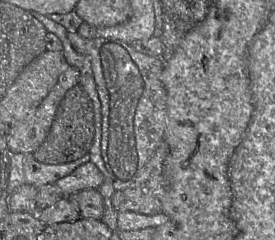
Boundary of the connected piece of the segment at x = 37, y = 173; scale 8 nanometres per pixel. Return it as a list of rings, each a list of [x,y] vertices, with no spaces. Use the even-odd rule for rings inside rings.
[[[90,152],[82,159],[58,165],[40,163],[31,153],[25,153],[25,155],[23,165],[25,184],[36,188],[43,185],[54,184],[57,180],[71,174],[79,166],[90,162]]]

